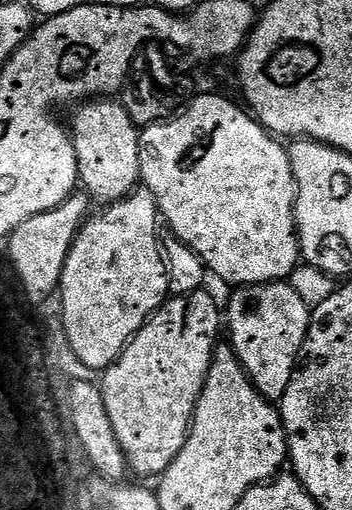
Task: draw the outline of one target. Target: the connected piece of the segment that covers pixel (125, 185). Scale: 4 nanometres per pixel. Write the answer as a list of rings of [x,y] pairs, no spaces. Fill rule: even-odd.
[[[89,101],[76,108],[77,116],[71,123],[71,138],[77,154],[77,174],[79,183],[94,200],[101,205],[112,205],[133,194],[139,183],[141,166],[139,165],[139,128],[124,107],[117,101]]]

